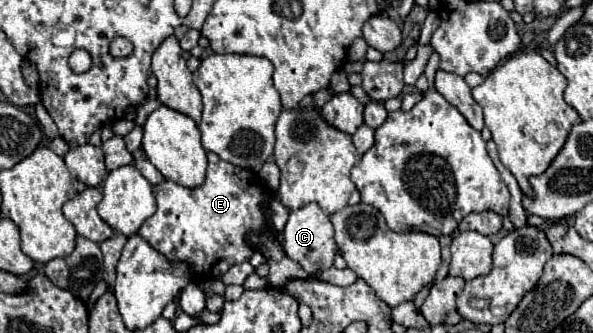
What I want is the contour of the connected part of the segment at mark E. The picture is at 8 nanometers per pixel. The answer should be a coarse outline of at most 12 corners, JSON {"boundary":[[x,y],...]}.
{"boundary":[[208,153],[204,185],[154,187],[138,233],[198,279],[282,241],[288,209],[254,171]]}

